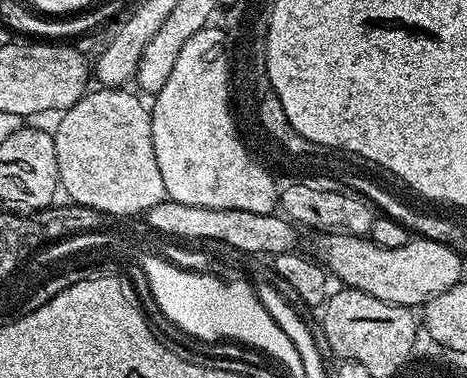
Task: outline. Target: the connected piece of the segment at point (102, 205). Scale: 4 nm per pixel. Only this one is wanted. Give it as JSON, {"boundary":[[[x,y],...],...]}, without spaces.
{"boundary":[[[119,87],[92,89],[59,116],[60,124],[54,127],[54,149],[58,153],[60,186],[73,204],[93,207],[108,217],[129,217],[143,216],[154,205],[165,202],[162,173],[158,173],[158,161],[154,157],[152,117],[143,103],[145,100],[136,95]]]}

